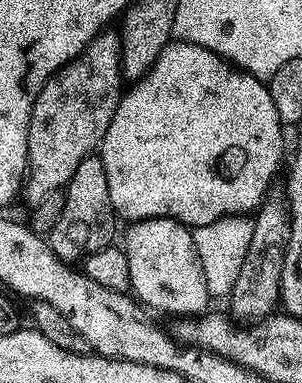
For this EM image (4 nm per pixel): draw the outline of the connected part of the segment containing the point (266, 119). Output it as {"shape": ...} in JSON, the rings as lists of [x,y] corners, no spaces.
{"shape":[[[172,41],[146,75],[124,90],[97,158],[105,165],[109,201],[120,220],[176,219],[195,228],[227,215],[247,215],[258,208],[270,192],[267,190],[279,162],[285,159],[283,131],[271,88],[264,80],[231,66],[201,45]]]}

